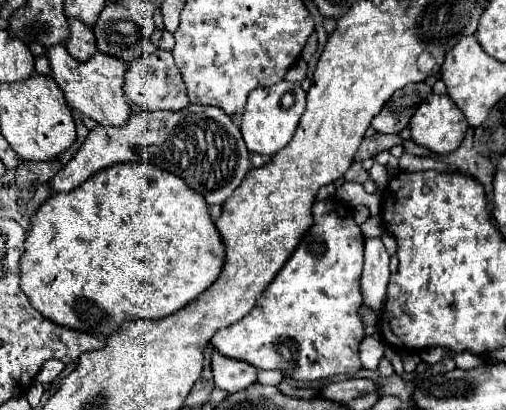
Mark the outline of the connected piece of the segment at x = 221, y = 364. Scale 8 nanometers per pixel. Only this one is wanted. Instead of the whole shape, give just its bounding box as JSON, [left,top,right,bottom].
[213,352,257,394]

